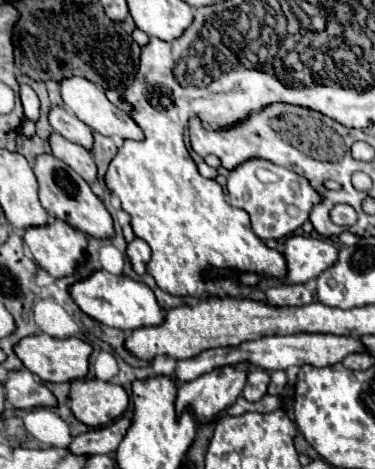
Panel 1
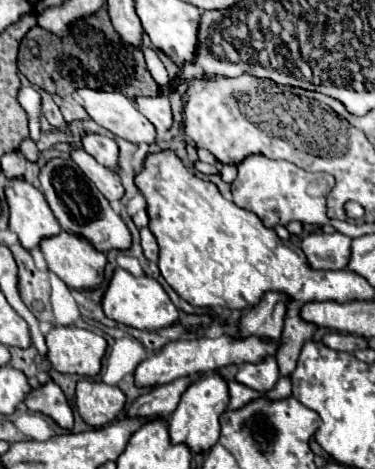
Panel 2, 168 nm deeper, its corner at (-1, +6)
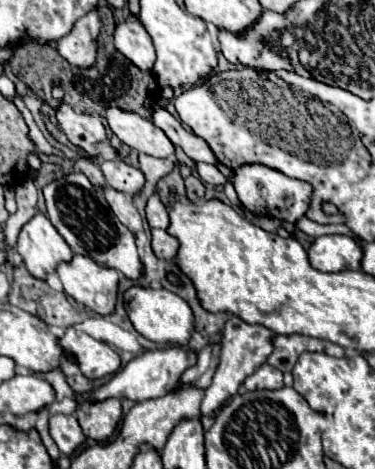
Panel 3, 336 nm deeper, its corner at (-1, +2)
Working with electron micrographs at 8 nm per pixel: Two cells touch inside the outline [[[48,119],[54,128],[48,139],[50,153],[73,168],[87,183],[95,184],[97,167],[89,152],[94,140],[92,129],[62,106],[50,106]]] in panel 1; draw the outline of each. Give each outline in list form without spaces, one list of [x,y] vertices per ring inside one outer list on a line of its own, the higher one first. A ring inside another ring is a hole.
[[[52,105],[48,111],[48,119],[55,132],[86,150],[90,150],[94,140],[92,129],[81,122],[69,109]]]
[[[55,131],[49,135],[48,142],[51,147],[50,153],[55,158],[62,160],[67,166],[73,168],[74,172],[77,172],[87,183],[95,184],[97,167],[89,150],[71,142],[71,140],[67,140]]]

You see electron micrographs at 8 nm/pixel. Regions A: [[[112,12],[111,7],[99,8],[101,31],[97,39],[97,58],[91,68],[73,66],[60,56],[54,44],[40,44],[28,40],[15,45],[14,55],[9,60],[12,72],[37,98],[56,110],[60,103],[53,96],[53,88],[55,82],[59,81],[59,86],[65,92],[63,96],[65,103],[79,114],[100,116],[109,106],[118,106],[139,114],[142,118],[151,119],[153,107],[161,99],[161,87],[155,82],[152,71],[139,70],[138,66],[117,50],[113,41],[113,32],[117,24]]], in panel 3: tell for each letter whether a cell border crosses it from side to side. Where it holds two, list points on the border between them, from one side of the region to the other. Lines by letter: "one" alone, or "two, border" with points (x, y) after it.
A: one

